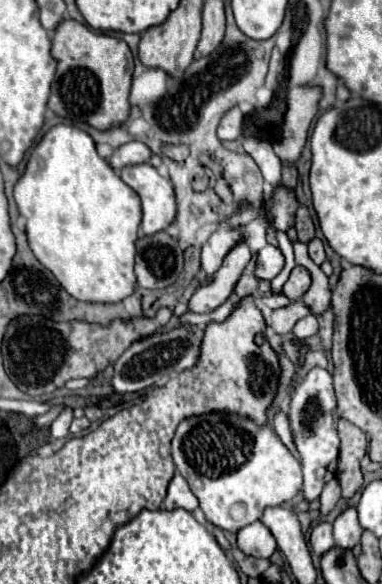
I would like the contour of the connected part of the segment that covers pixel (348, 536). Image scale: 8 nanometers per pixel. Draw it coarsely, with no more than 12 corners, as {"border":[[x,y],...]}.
{"border":[[347,508],[333,524],[335,544],[353,550],[363,528],[355,508]]}

